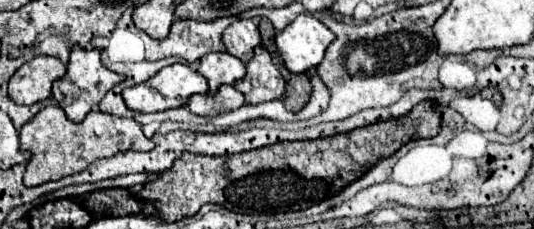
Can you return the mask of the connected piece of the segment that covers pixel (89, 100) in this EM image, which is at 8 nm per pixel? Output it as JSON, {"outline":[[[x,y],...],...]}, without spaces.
{"outline":[[[74,47],[72,53],[70,53],[70,61],[68,61],[68,73],[58,79],[54,85],[52,85],[52,95],[54,99],[60,103],[60,107],[66,111],[68,119],[74,121],[74,123],[80,123],[84,121],[84,117],[100,105],[100,101],[104,99],[104,95],[116,85],[116,83],[122,83],[124,77],[106,69],[100,61],[100,51],[98,49],[80,49],[80,47]]]}

